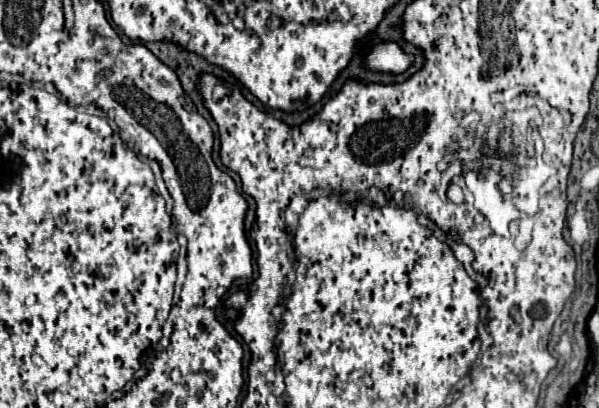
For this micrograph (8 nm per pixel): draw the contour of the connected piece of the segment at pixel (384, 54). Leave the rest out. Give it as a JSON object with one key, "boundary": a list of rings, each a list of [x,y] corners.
{"boundary":[[[395,43],[375,45],[375,49],[367,55],[367,67],[375,71],[391,71],[403,73],[411,65],[413,57],[403,53]]]}

